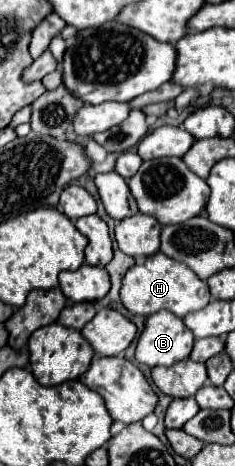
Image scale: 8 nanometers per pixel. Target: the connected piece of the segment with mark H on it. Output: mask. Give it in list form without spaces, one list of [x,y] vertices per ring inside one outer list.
[[[162,252],[148,256],[142,264],[134,264],[122,278],[120,300],[124,308],[134,316],[152,316],[158,310],[168,310],[178,318],[204,308],[210,302],[210,290],[204,280],[200,280],[188,266],[176,262]]]

